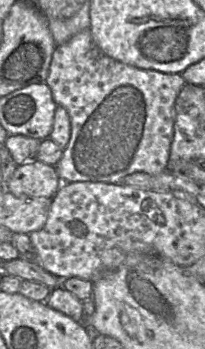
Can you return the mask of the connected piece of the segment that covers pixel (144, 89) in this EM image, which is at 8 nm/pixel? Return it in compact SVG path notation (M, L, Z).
M85 29L74 35L66 43L56 45L49 67L49 73L45 82L51 89L55 103L66 109L71 122L69 142L63 149L62 157L59 162L55 165L58 175L63 183L89 181L120 184L127 175L135 172L144 172L155 175L167 169L170 146L173 138L175 101L182 87L186 84L181 74L163 73L151 69L141 69L112 59L101 51L95 44L90 29Z

